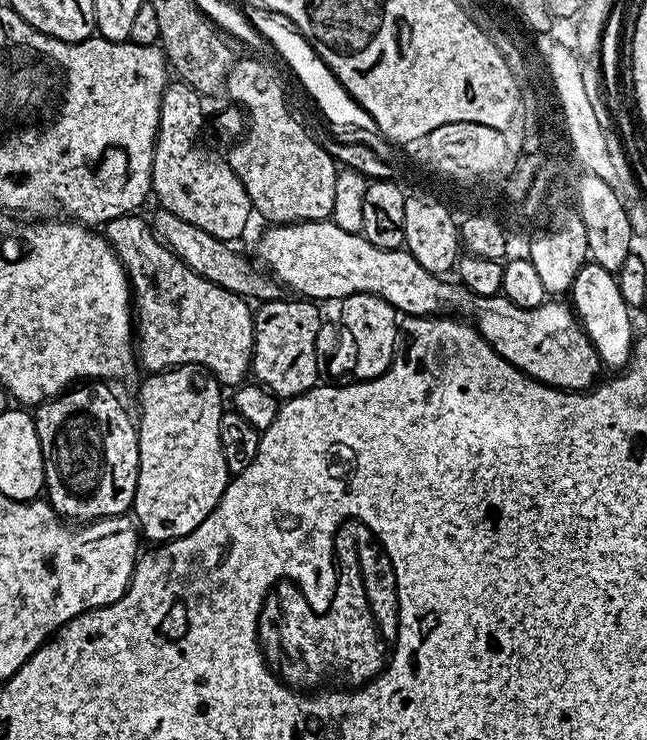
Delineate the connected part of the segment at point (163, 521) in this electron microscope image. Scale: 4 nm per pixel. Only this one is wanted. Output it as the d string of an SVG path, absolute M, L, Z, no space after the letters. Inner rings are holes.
M181 364L178 368L170 368L159 374L145 375L145 380L140 384L140 420L138 416L138 431L140 434L140 469L138 470L138 482L136 483L136 493L132 503L131 515L136 515L135 523L138 531L145 541L160 540L156 542L167 542L177 540L183 536L189 536L218 506L218 502L224 497L224 492L228 489L230 473L226 466L226 458L222 458L222 438L220 437L220 423L224 417L226 408L222 385L215 376L199 367L191 364Z

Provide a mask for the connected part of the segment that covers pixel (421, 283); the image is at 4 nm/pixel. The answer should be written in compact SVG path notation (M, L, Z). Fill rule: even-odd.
M331 219L278 224L265 229L260 240L259 263L297 297L313 302L339 302L361 292L380 296L405 317L437 314L459 314L464 318L476 316L474 327L499 356L506 358L506 362L527 376L533 376L551 388L562 388L565 392L583 392L593 387L598 380L596 375L602 372L590 338L567 303L548 302L552 304L519 308L504 294L476 296L463 284L451 284L443 275L428 272L408 251L374 246L361 233L342 230L342 226L333 224Z

